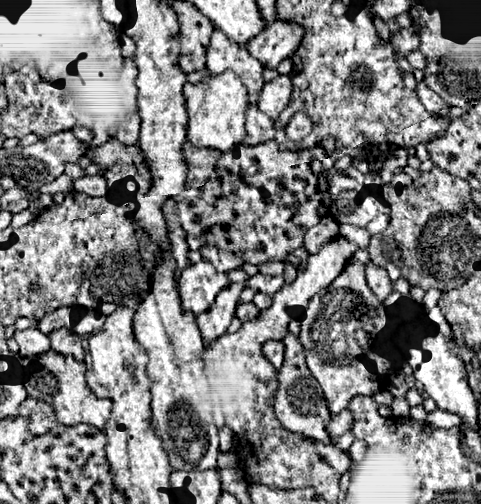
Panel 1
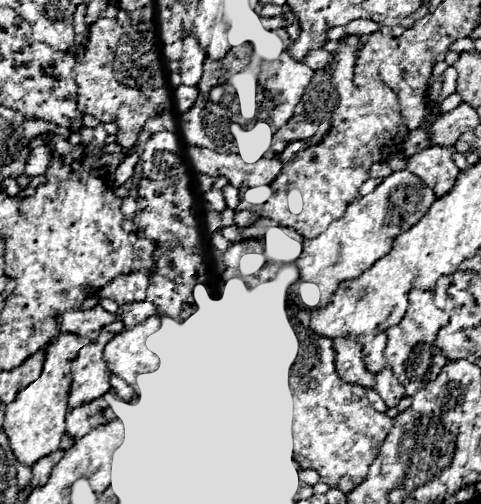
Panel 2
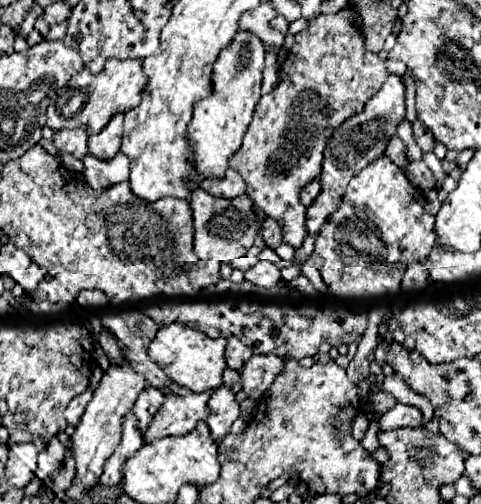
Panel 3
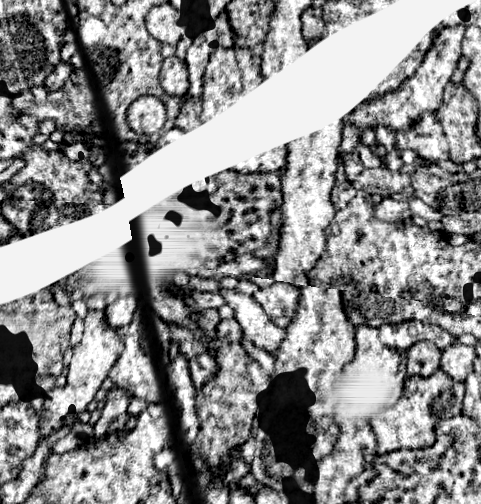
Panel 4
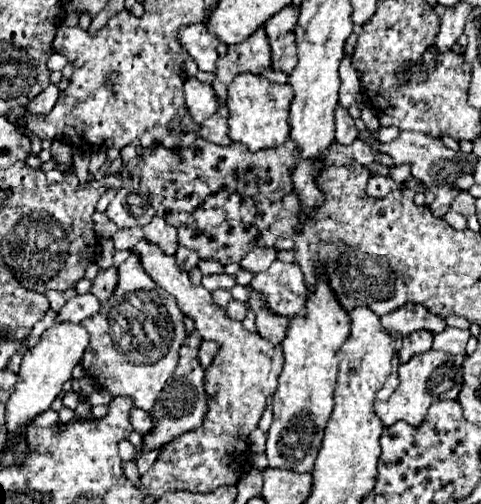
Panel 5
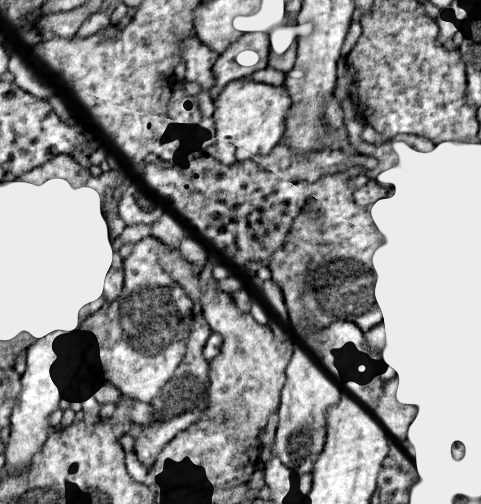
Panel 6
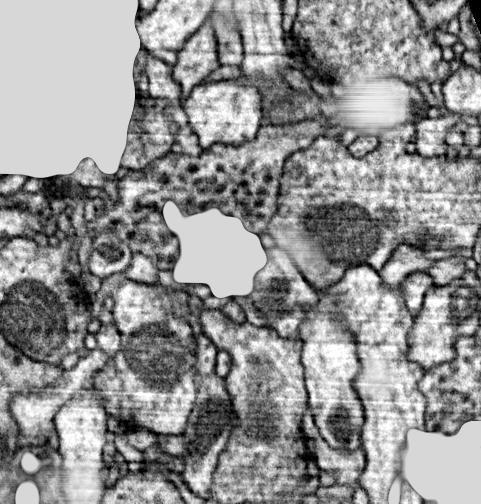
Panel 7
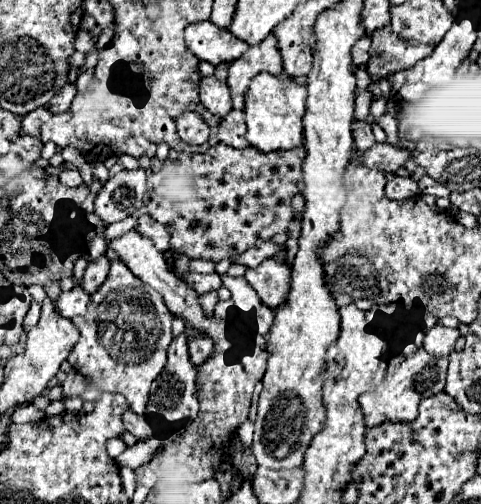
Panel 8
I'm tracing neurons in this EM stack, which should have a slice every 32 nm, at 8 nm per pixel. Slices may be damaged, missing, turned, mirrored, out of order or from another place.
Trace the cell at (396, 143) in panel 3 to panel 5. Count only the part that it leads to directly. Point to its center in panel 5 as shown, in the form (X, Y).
(142, 423)

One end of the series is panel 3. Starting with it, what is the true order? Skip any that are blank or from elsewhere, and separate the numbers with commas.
3, 7, 6, 2, 5, 1, 8, 4

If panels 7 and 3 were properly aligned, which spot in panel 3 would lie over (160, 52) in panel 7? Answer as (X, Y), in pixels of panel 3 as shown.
(207, 438)

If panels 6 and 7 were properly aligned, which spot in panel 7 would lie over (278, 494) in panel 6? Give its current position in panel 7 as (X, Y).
(337, 476)

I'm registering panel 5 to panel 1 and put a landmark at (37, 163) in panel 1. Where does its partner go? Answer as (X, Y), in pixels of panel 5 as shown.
(438, 163)

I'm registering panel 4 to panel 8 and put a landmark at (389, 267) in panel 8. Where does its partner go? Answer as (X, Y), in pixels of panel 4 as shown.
(375, 283)

